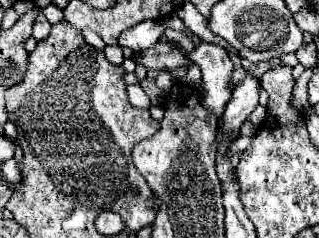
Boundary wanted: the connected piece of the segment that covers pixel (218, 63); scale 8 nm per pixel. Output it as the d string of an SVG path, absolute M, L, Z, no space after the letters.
M201 43L189 53L189 59L195 61L203 73L203 83L201 83L203 105L209 111L215 111L217 117L223 115L223 107L231 97L231 91L227 87L233 71L229 53L219 45Z

